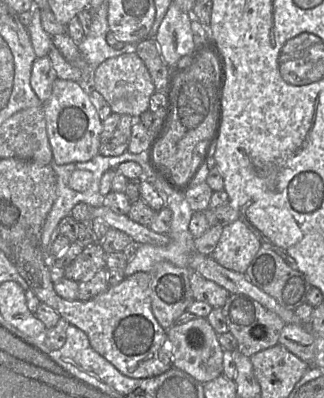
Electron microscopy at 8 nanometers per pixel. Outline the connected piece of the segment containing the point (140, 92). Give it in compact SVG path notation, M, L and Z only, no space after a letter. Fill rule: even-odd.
M125 52L102 62L93 70L87 87L99 92L113 113L134 118L139 118L143 112L149 110L151 95L156 92L147 67L136 52Z

